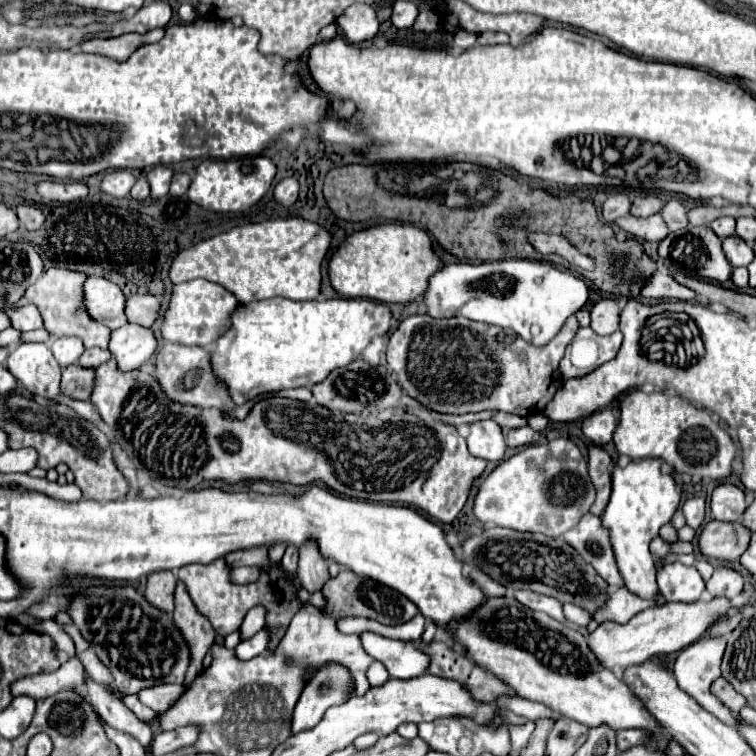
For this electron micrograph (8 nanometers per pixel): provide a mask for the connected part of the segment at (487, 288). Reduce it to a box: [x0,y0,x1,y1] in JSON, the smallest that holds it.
[422,259,588,347]

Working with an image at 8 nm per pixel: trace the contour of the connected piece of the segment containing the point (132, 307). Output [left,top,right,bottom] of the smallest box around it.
[126,295,160,327]

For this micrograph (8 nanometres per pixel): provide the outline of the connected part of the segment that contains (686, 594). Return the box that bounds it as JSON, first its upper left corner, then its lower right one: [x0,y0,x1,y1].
[660,563,706,603]

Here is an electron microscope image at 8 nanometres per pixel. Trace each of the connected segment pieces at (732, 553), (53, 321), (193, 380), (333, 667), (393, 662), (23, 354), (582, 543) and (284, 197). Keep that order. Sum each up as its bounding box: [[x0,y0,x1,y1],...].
[[700,521,750,561],[18,269,110,349],[154,343,252,419],[290,663,354,733],[360,633,430,679],[6,343,60,399],[564,513,624,587],[274,177,298,207]]

